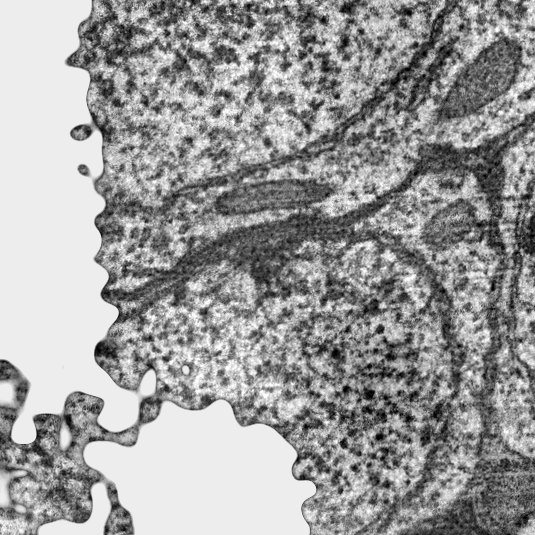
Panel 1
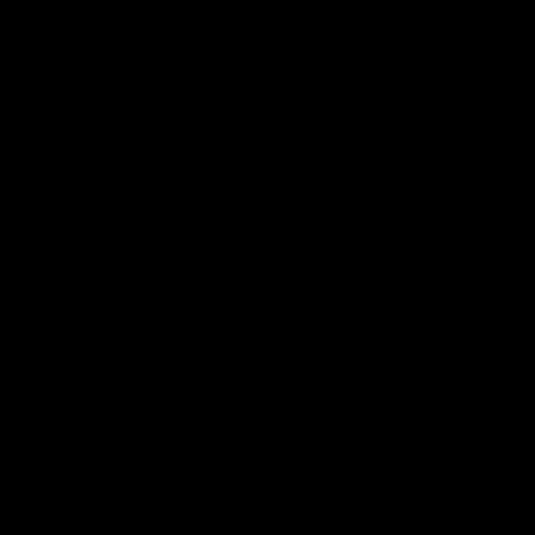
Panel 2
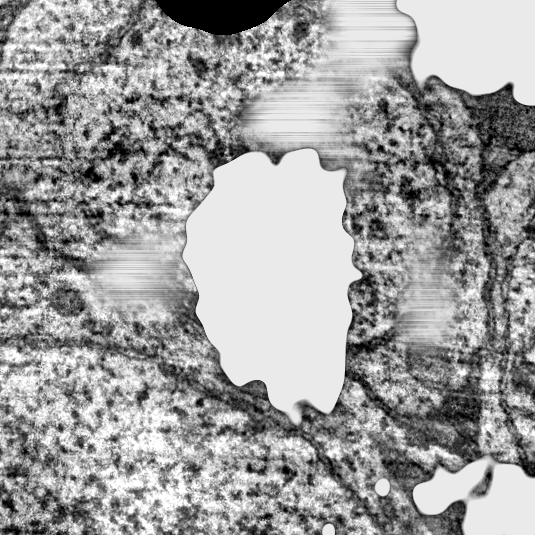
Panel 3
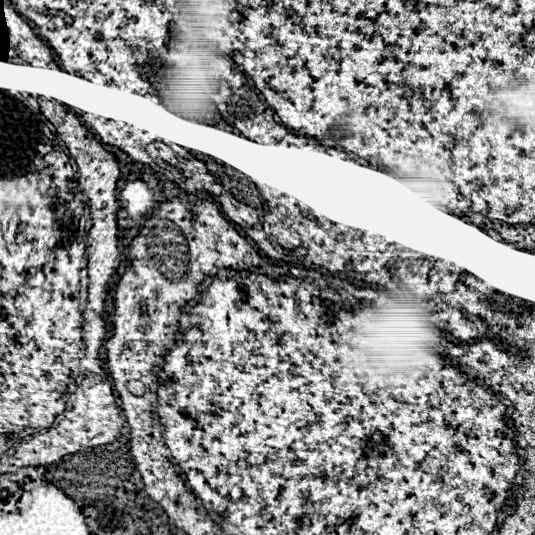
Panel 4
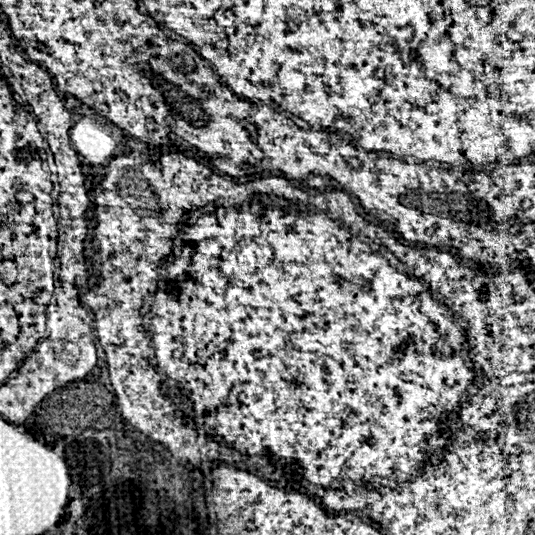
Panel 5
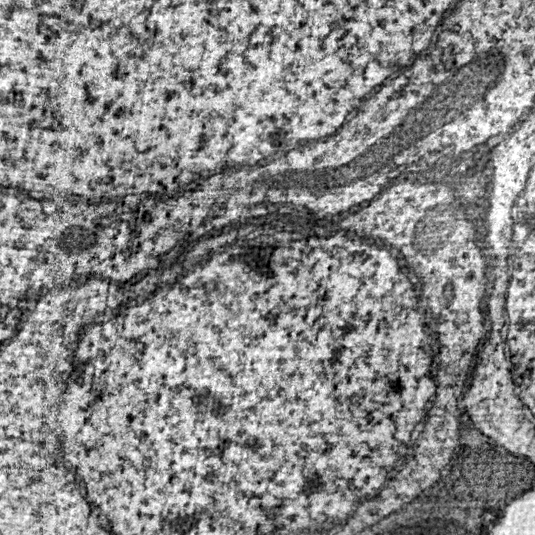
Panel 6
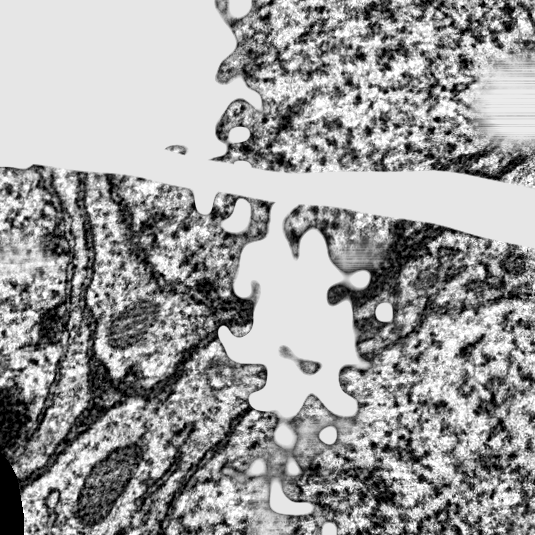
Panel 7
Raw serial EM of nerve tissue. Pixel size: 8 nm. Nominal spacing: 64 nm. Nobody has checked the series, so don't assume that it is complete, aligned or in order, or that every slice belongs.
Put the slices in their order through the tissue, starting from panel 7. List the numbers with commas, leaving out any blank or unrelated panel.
7, 1, 3, 6, 4, 5

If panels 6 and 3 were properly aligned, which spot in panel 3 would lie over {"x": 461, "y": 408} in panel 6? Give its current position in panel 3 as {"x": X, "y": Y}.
{"x": 475, "y": 184}

